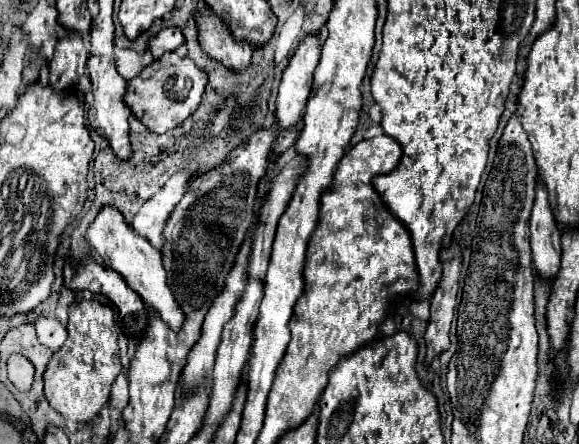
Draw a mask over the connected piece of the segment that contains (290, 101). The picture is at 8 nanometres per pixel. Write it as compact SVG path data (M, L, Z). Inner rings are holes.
M306 36L304 42L296 48L292 60L288 62L280 92L276 100L276 124L282 130L298 128L306 108L306 100L312 90L314 70L320 60L320 38Z

